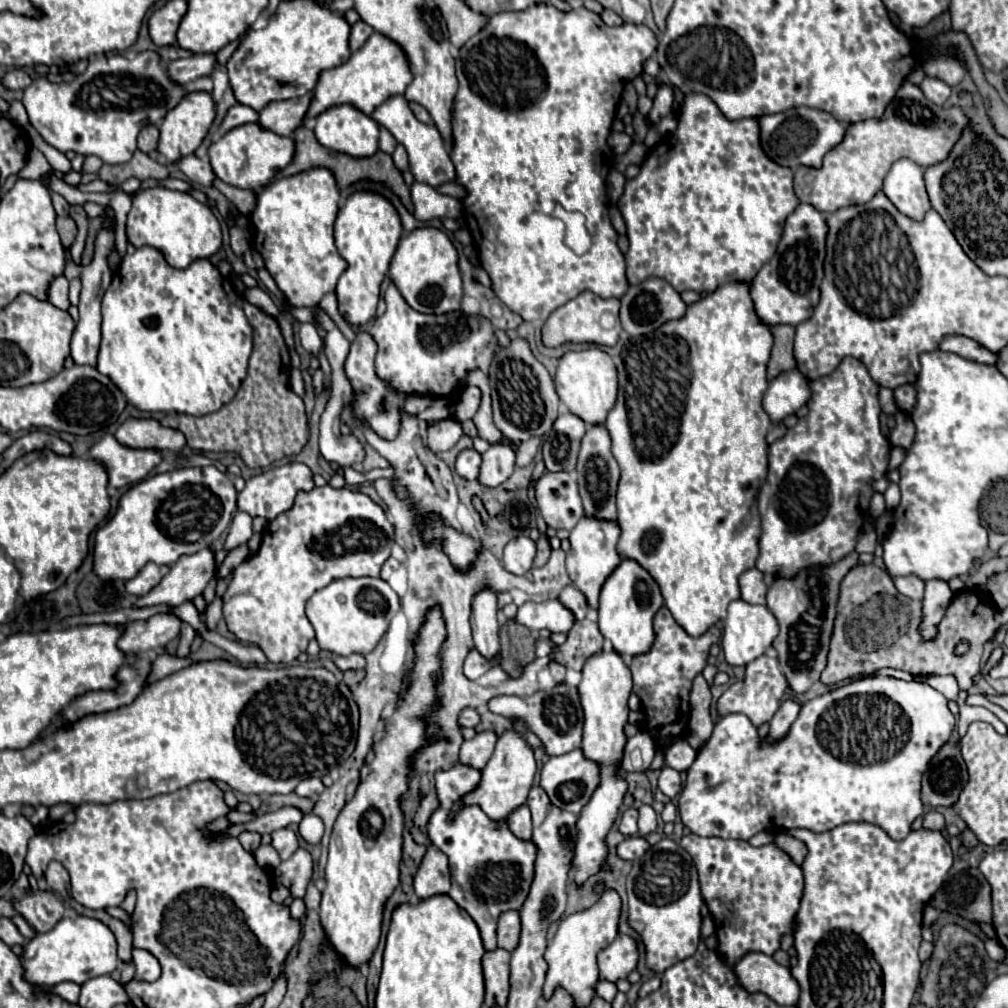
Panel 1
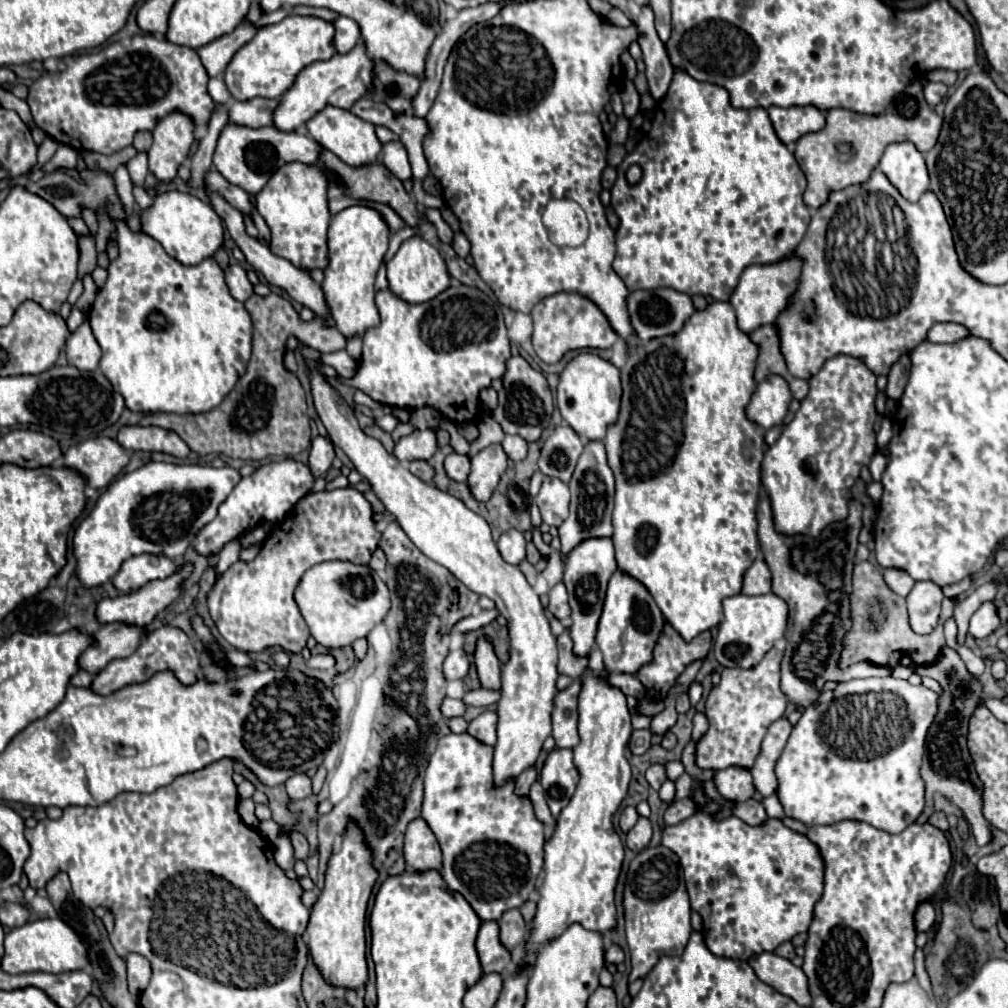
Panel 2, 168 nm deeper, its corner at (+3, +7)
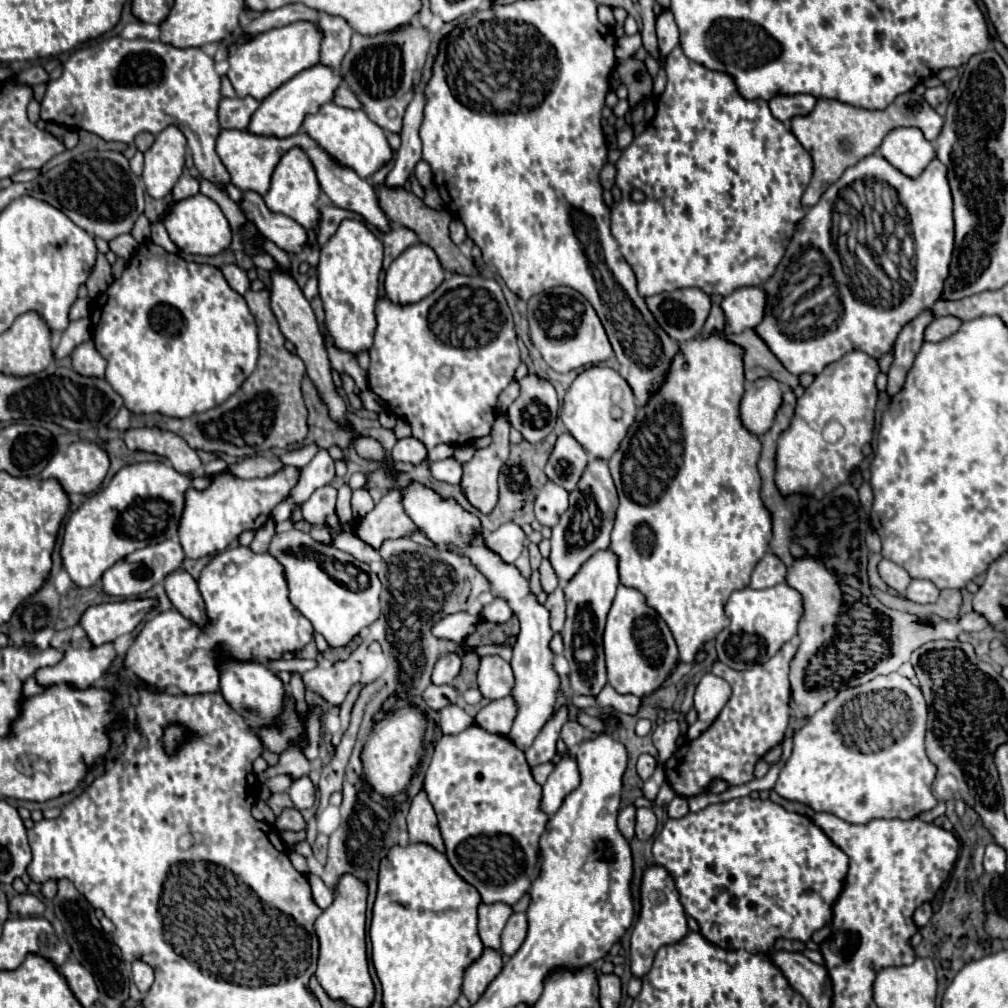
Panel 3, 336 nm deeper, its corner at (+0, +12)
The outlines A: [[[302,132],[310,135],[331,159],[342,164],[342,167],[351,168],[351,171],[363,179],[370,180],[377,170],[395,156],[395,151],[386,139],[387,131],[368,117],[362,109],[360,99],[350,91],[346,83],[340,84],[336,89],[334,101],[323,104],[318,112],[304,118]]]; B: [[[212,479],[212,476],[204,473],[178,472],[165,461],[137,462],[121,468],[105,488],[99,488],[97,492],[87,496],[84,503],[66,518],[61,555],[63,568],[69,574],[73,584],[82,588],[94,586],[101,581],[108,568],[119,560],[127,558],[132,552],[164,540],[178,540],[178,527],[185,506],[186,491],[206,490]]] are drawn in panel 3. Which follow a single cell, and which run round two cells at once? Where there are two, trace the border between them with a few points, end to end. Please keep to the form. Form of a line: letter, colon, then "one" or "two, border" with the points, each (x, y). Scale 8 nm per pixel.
A: two, border (332, 101), (343, 107), (361, 109)
B: one

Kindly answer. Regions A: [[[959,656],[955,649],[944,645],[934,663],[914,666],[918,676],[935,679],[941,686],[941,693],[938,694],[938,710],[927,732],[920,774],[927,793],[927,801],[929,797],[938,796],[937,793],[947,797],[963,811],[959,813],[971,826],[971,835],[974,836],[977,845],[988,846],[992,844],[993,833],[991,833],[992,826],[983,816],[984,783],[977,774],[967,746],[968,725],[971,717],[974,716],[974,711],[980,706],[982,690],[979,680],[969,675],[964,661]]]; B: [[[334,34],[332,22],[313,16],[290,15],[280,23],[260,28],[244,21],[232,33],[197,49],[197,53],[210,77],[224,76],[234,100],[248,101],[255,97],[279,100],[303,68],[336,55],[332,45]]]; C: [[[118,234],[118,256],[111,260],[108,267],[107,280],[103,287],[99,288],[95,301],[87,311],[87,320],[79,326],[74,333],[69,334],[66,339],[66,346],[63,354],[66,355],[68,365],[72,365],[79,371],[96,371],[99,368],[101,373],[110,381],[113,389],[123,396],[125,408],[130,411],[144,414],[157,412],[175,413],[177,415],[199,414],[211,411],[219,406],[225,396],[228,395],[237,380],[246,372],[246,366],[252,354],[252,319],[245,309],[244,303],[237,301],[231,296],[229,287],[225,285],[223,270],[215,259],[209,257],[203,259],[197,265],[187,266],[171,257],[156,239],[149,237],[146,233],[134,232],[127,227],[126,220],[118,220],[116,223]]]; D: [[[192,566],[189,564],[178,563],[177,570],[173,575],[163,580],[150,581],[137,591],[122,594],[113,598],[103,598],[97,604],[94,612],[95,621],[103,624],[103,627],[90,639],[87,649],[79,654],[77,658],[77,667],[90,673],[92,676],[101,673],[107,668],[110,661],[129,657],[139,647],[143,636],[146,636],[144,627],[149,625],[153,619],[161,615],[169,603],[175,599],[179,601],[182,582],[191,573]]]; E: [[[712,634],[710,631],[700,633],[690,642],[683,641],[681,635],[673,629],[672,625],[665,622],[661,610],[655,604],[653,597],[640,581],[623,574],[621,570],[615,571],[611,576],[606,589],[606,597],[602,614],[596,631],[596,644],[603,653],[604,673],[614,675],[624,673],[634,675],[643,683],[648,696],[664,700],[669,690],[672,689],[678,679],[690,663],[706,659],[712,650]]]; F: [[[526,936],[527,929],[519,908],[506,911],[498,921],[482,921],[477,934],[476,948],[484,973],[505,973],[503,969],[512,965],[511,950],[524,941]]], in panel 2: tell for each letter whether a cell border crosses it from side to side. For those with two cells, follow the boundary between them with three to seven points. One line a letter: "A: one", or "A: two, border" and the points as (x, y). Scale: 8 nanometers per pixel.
A: one
B: two, border (258, 28), (226, 64), (223, 74)
C: two, border (87, 318), (88, 325), (101, 352), (98, 362), (99, 367)
D: two, border (103, 624), (121, 622), (142, 628)
E: two, border (666, 623), (663, 626), (661, 635), (654, 644), (652, 659), (636, 673), (636, 676)
F: two, border (498, 921), (499, 939), (510, 951)

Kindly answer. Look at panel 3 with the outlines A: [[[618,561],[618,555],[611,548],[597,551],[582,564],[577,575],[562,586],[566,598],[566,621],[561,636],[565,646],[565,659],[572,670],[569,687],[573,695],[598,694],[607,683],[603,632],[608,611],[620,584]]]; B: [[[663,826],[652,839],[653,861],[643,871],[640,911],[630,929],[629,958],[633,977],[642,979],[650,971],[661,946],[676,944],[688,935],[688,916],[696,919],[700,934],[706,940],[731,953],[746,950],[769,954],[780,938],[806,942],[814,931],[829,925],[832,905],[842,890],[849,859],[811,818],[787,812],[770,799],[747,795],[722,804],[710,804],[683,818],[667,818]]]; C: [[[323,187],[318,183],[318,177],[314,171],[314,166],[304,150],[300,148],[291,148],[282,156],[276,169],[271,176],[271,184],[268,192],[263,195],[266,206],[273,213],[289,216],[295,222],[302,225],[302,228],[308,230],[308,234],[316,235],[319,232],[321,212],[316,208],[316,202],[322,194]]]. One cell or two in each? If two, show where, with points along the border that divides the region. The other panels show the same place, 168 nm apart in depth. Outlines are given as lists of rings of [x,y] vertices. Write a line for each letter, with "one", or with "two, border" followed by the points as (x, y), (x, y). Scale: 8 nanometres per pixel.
A: one
B: two, border (652, 863), (661, 865), (673, 878), (678, 899), (688, 915)
C: one

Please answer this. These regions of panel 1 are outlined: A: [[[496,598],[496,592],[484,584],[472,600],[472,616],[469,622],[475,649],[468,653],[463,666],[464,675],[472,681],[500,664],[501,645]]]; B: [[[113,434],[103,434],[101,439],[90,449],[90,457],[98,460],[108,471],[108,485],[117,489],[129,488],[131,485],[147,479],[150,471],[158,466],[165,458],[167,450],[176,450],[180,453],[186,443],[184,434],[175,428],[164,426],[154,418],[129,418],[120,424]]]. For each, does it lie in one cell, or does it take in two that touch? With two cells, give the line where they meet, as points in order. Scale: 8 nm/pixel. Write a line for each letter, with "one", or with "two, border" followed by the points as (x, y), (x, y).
A: two, border (475, 649), (488, 658), (496, 654), (498, 655)
B: two, border (114, 437), (129, 447), (154, 447), (164, 453)

